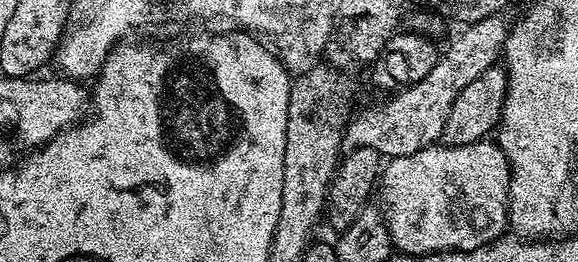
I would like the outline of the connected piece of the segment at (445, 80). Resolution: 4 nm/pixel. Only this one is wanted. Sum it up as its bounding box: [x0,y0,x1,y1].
[343,16,509,160]

